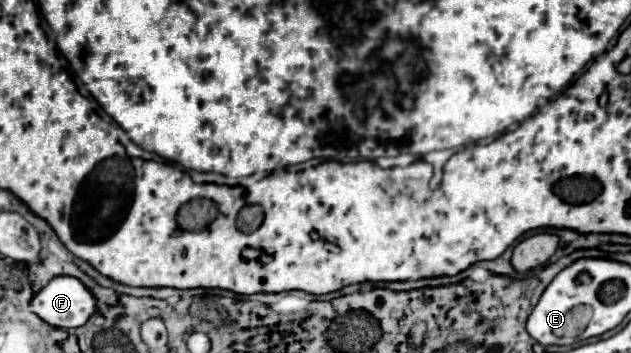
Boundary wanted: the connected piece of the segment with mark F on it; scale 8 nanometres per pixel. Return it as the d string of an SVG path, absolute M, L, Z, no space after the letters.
M55 277L31 299L31 311L56 328L85 325L97 311L95 297L75 277Z

